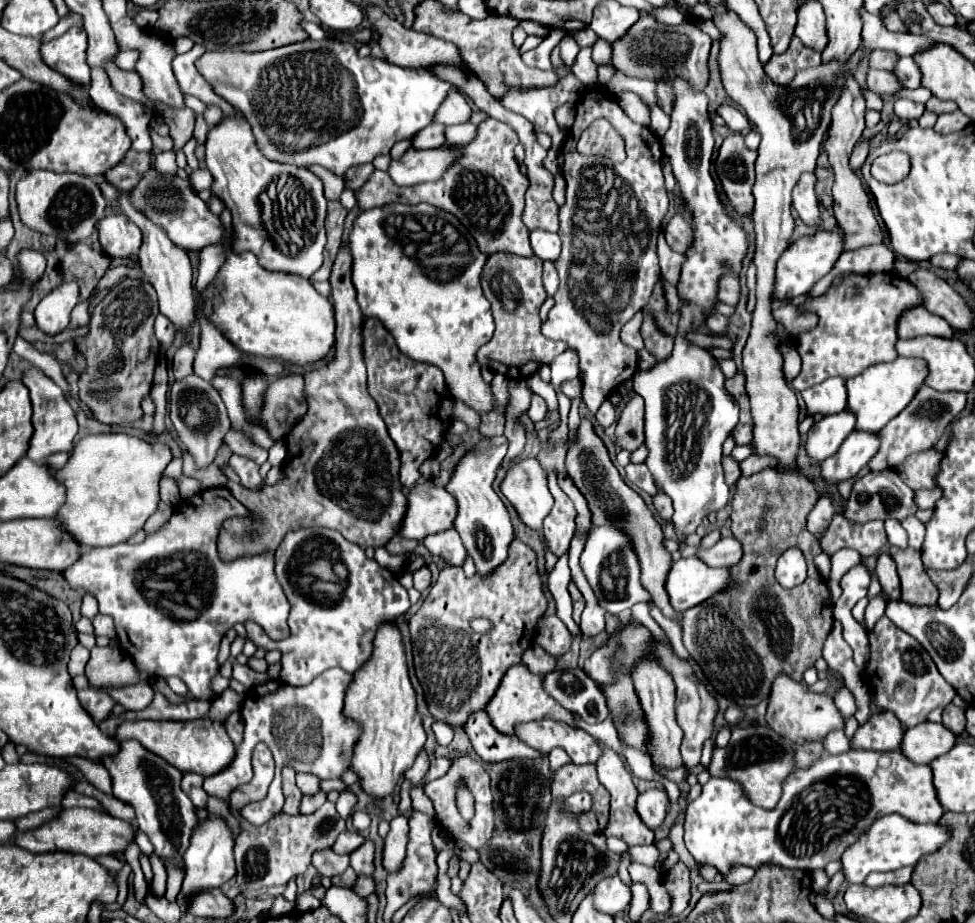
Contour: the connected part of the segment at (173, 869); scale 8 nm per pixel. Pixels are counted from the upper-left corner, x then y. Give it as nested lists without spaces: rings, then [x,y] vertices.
[[[166,860],[166,872],[168,872],[168,886],[166,886],[166,898],[168,900],[176,900],[180,888],[182,888],[182,880],[184,880],[184,870],[178,864],[172,864],[170,860]]]

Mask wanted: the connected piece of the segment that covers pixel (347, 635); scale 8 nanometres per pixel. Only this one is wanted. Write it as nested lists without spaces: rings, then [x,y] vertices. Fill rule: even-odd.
[[[310,528],[302,530],[302,544],[282,544],[282,548],[276,550],[276,578],[284,588],[284,594],[292,606],[288,626],[290,636],[286,640],[274,642],[268,640],[266,632],[256,624],[244,624],[248,638],[264,650],[280,650],[282,652],[282,682],[290,686],[306,686],[312,682],[318,674],[322,674],[328,668],[340,666],[344,670],[356,672],[360,670],[372,656],[374,648],[374,636],[378,632],[378,626],[386,622],[396,622],[398,616],[406,614],[410,608],[410,600],[406,590],[398,584],[396,574],[382,568],[376,560],[368,560],[364,550],[360,546],[354,546],[342,538],[338,530],[328,528]]]

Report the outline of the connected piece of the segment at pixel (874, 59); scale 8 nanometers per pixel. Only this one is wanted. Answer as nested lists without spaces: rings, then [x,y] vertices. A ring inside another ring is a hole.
[[[874,50],[870,54],[870,68],[880,68],[880,70],[894,70],[898,62],[898,54],[892,50]]]

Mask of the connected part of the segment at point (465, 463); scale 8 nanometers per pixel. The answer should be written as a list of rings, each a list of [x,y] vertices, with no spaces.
[[[504,436],[484,438],[478,444],[478,448],[474,448],[474,452],[462,458],[452,480],[446,486],[458,500],[458,518],[454,522],[454,528],[458,530],[468,550],[468,556],[474,560],[476,572],[482,578],[486,578],[486,574],[494,572],[500,564],[504,564],[504,560],[508,558],[510,542],[514,540],[514,528],[510,524],[508,508],[492,488],[492,482],[496,478],[496,468],[502,464],[506,452],[508,452],[508,440]]]

